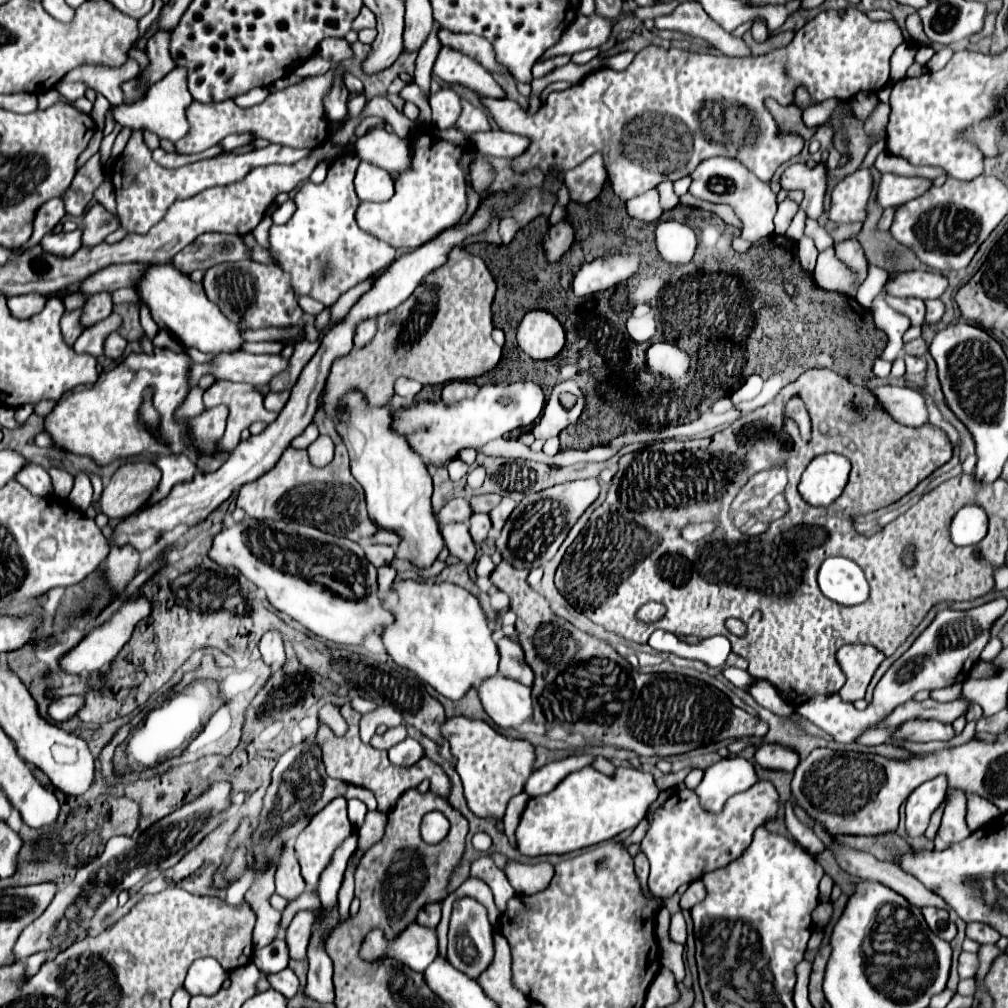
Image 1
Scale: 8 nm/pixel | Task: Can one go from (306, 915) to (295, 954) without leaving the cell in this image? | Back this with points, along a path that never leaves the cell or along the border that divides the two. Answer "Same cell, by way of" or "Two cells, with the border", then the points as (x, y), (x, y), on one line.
Same cell, by way of (303, 935)

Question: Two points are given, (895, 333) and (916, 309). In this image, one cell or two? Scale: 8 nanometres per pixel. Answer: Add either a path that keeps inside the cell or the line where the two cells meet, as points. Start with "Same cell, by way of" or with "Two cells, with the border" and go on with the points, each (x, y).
Two cells, with the border (889, 295), (887, 297), (888, 304), (892, 308), (894, 308), (894, 310), (900, 311), (902, 314), (905, 314), (910, 319), (911, 325)

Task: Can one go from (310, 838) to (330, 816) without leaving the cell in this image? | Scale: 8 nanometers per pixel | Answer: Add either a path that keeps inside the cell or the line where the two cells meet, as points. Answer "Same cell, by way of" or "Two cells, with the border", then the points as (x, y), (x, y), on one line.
Same cell, by way of (320, 829)

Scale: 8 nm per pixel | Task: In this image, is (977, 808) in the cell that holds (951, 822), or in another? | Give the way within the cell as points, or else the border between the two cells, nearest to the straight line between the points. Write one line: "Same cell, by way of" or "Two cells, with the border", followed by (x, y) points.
Two cells, with the border (967, 795), (967, 810), (965, 815), (965, 821), (971, 833)

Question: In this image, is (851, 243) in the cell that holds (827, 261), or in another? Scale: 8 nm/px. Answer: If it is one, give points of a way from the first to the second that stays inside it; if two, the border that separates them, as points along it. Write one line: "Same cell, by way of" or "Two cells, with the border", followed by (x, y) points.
Two cells, with the border (834, 248), (836, 256), (857, 273), (857, 279), (860, 282)

